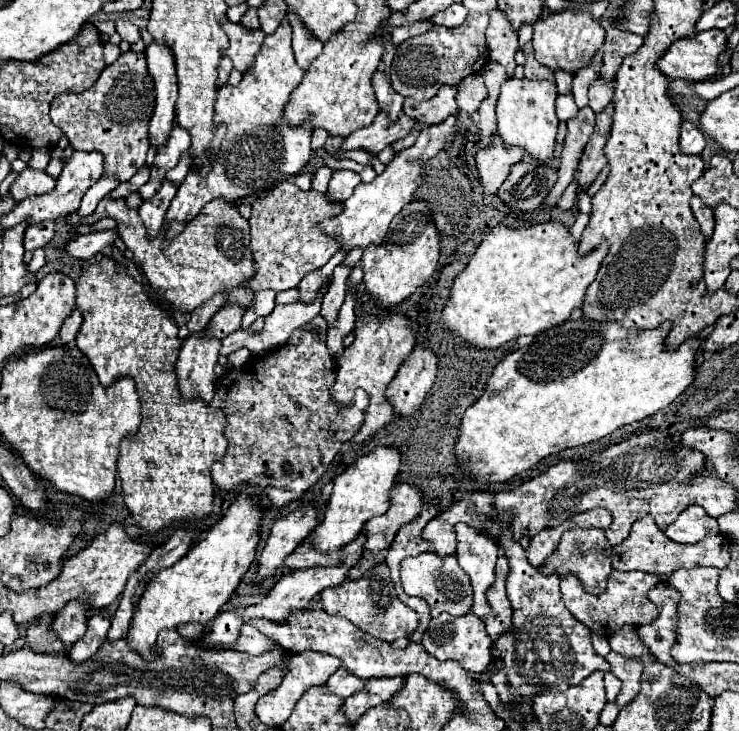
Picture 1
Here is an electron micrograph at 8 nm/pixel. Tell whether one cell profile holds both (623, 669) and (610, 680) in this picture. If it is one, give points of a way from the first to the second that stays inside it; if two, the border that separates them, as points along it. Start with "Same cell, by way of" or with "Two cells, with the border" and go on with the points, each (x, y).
Two cells, with the border (610, 671), (621, 681), (622, 684), (619, 695), (615, 698), (614, 702)

